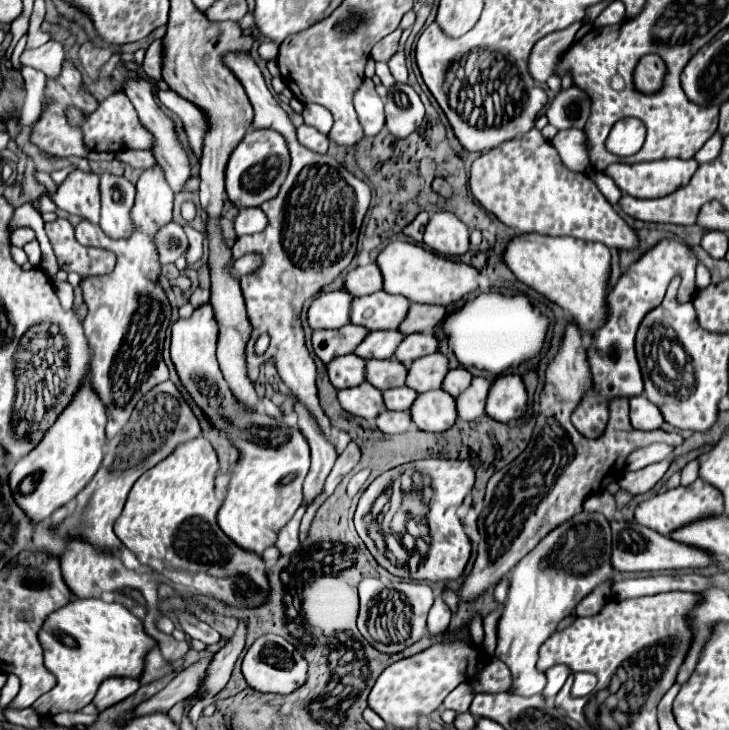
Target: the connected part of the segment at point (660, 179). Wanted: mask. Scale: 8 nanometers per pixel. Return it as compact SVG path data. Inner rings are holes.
M662 158L662 160L636 162L636 164L612 164L612 166L608 166L608 170L604 170L604 174L608 174L624 194L630 194L636 198L662 198L662 196L674 192L676 188L688 184L688 180L696 172L696 168L698 168L698 162L694 158L690 158L690 160Z

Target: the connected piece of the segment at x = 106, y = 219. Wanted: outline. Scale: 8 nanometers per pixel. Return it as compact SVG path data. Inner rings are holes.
M102 174L100 194L102 194L100 228L112 238L120 238L132 232L132 222L128 218L128 212L136 196L136 186L126 178L114 174Z

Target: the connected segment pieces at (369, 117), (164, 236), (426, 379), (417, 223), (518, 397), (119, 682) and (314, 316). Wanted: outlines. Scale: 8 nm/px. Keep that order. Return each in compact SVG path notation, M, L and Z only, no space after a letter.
M364 78L354 92L354 108L366 136L376 136L384 128L384 102L374 90L374 82Z
M170 222L164 230L160 230L156 244L160 246L160 262L168 264L174 262L184 252L184 248L188 246L188 238L180 224Z
M440 352L424 356L408 366L408 386L416 392L428 392L442 388L442 382L450 370L448 358Z
M426 210L420 212L420 214L404 228L404 234L410 236L412 240L416 240L418 244L422 244L422 236L424 236L424 228L426 228L428 220L430 220L430 214L428 214Z
M506 374L492 382L486 414L498 422L520 420L528 412L528 392L522 376Z
M110 678L110 680L104 680L100 684L100 690L98 690L96 698L94 698L94 704L102 712L102 710L122 702L124 698L134 694L138 688L140 688L140 682L132 680L132 678Z
M346 288L320 294L308 310L308 322L310 322L312 330L340 328L340 326L348 324L352 300L354 300L354 296Z

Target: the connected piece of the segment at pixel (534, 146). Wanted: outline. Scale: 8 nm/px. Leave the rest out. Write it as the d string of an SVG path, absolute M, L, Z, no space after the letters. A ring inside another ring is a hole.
M532 128L518 140L506 140L496 148L484 152L470 170L470 192L488 210L494 212L516 234L542 234L542 236L572 236L578 240L602 242L616 250L636 250L640 240L636 232L616 214L612 204L602 196L596 184L586 174L572 174L564 168L552 142L544 140L540 130Z

